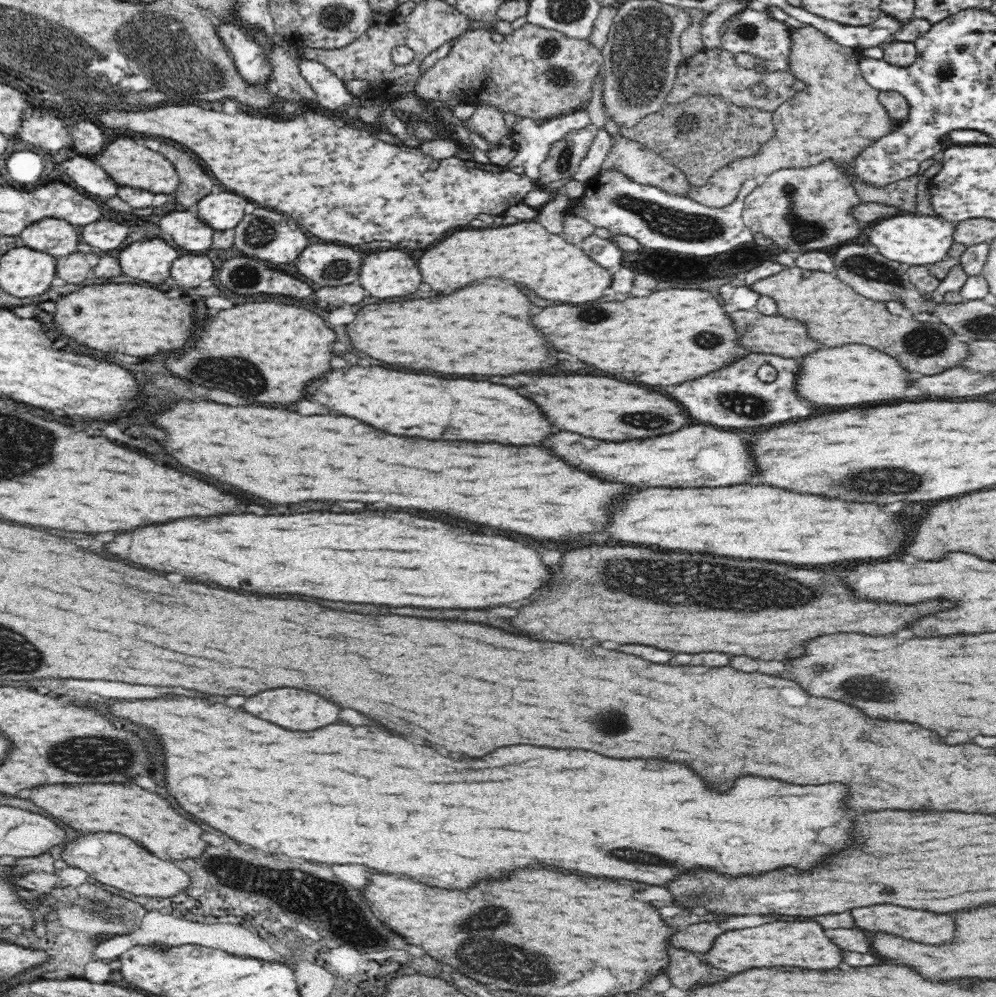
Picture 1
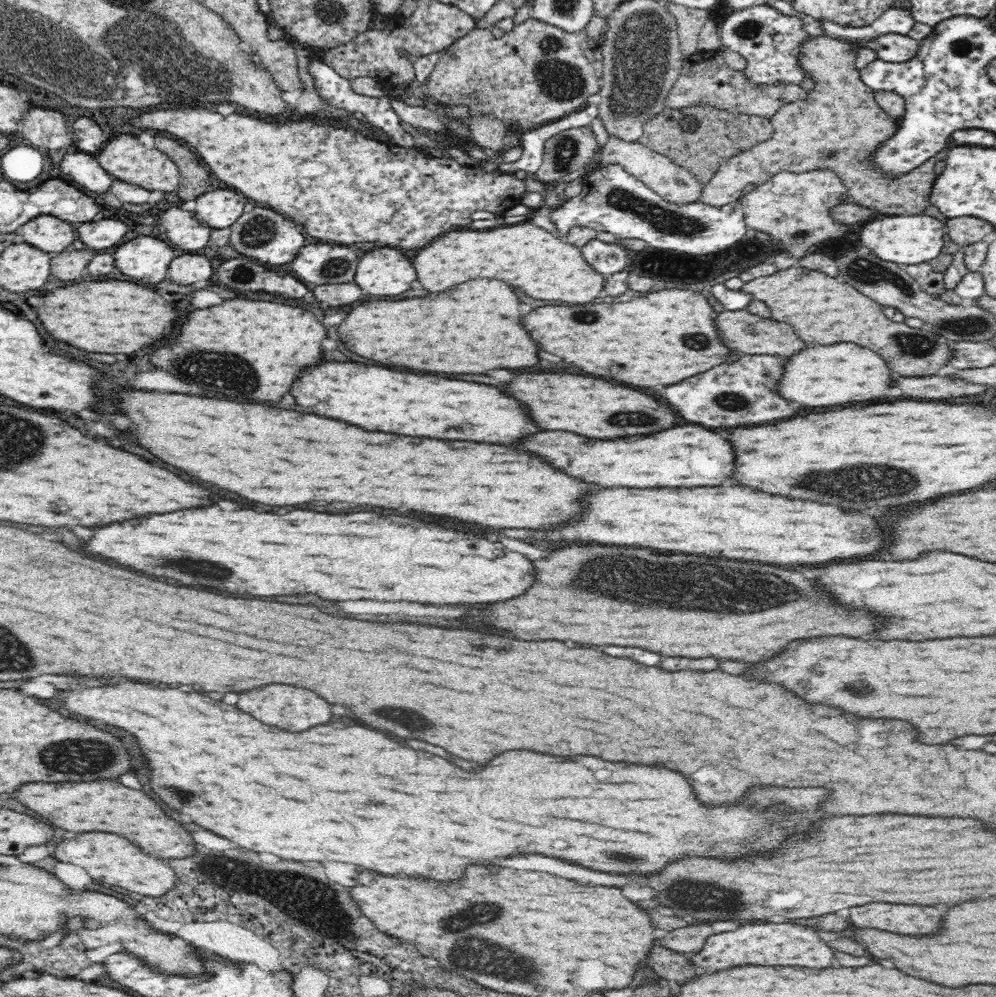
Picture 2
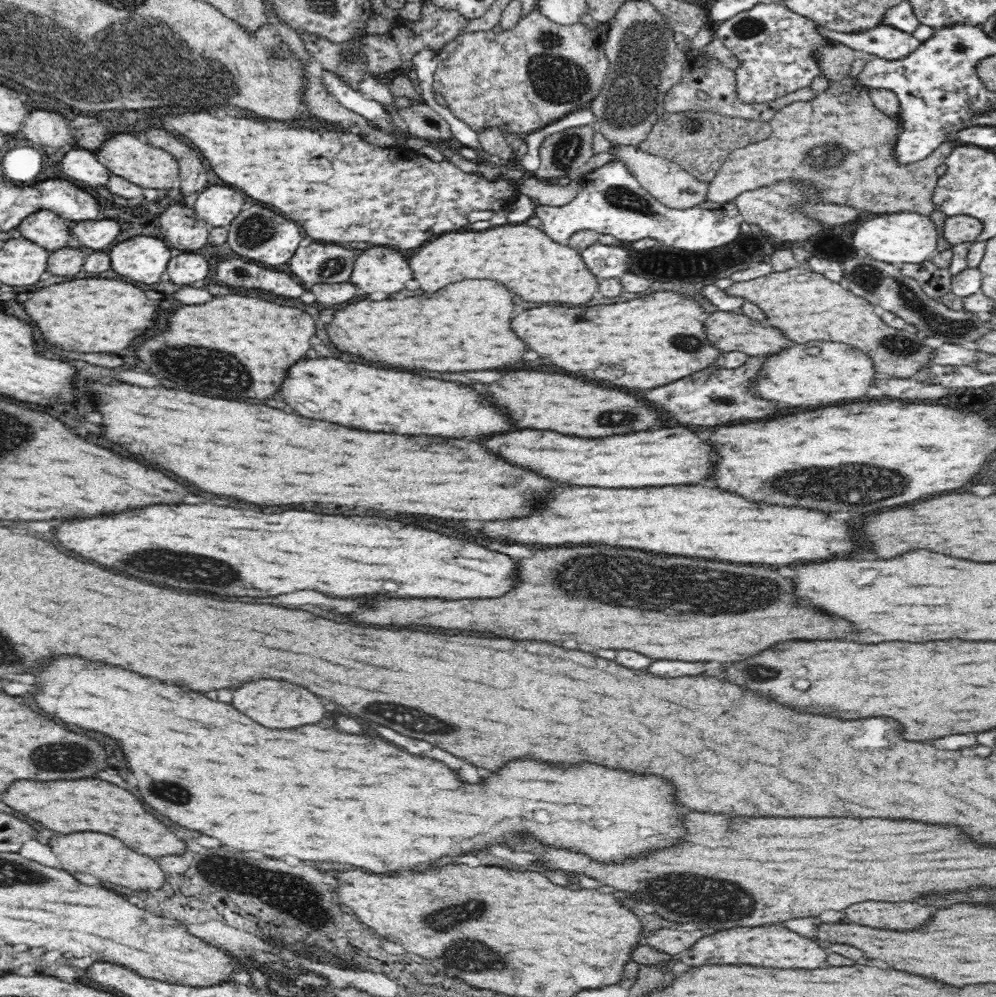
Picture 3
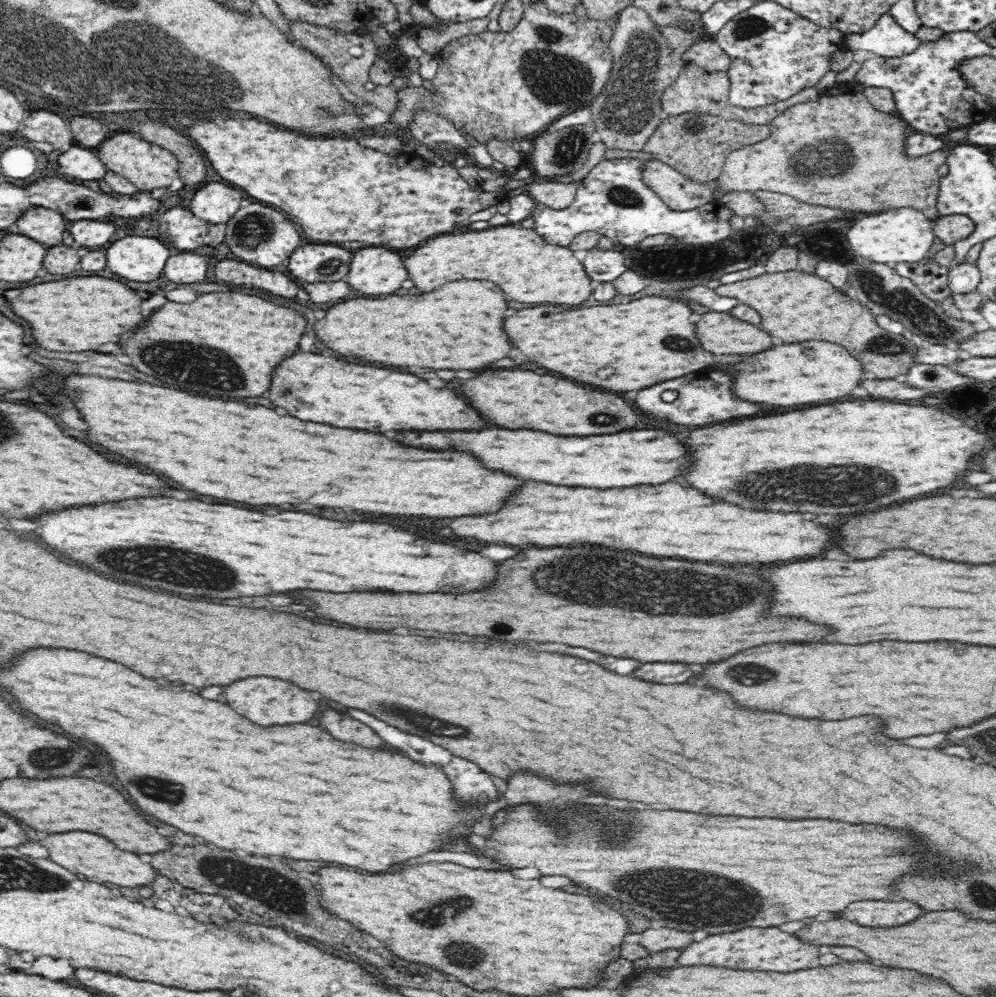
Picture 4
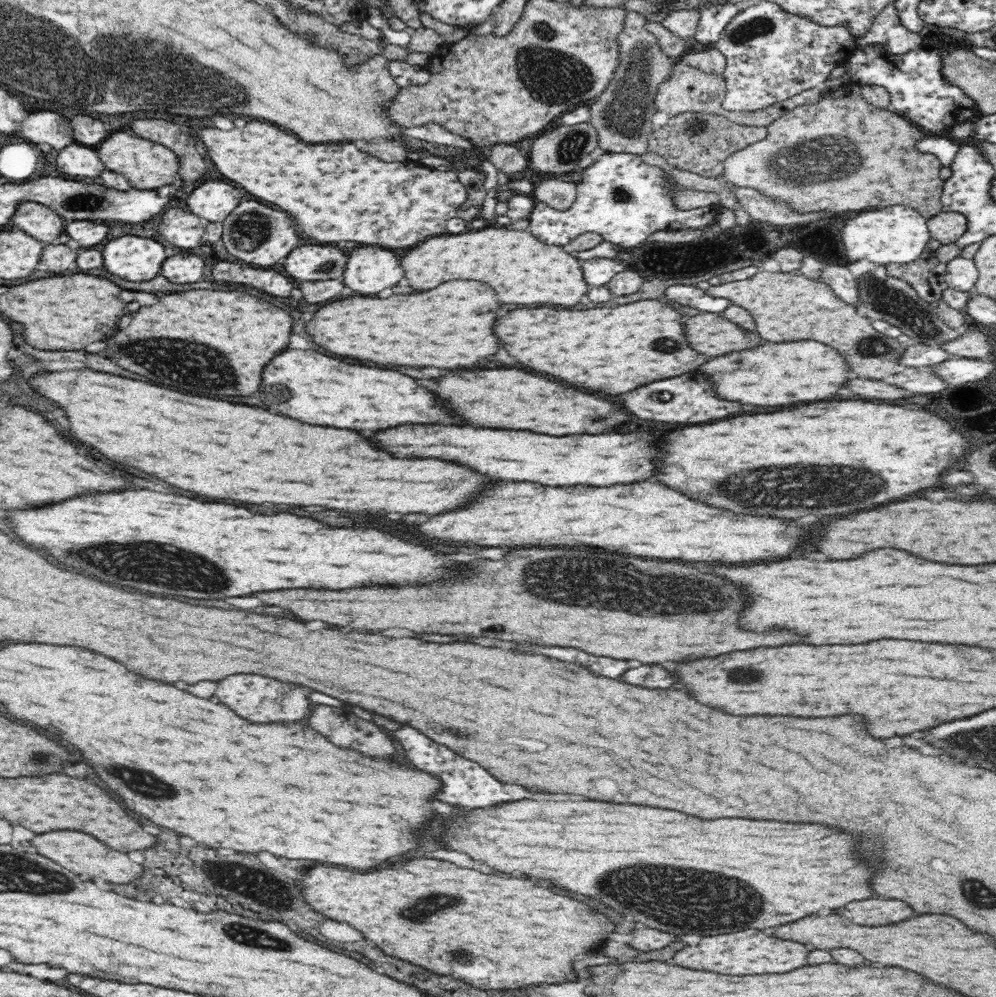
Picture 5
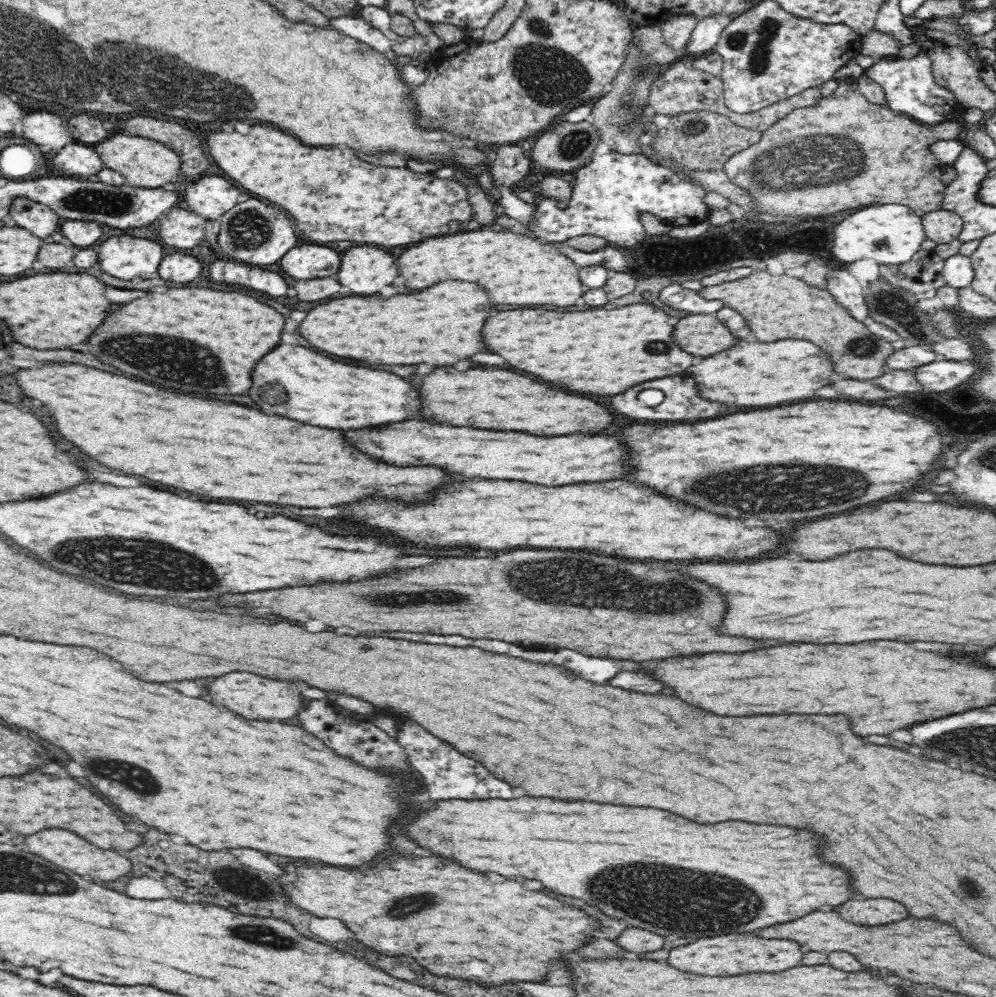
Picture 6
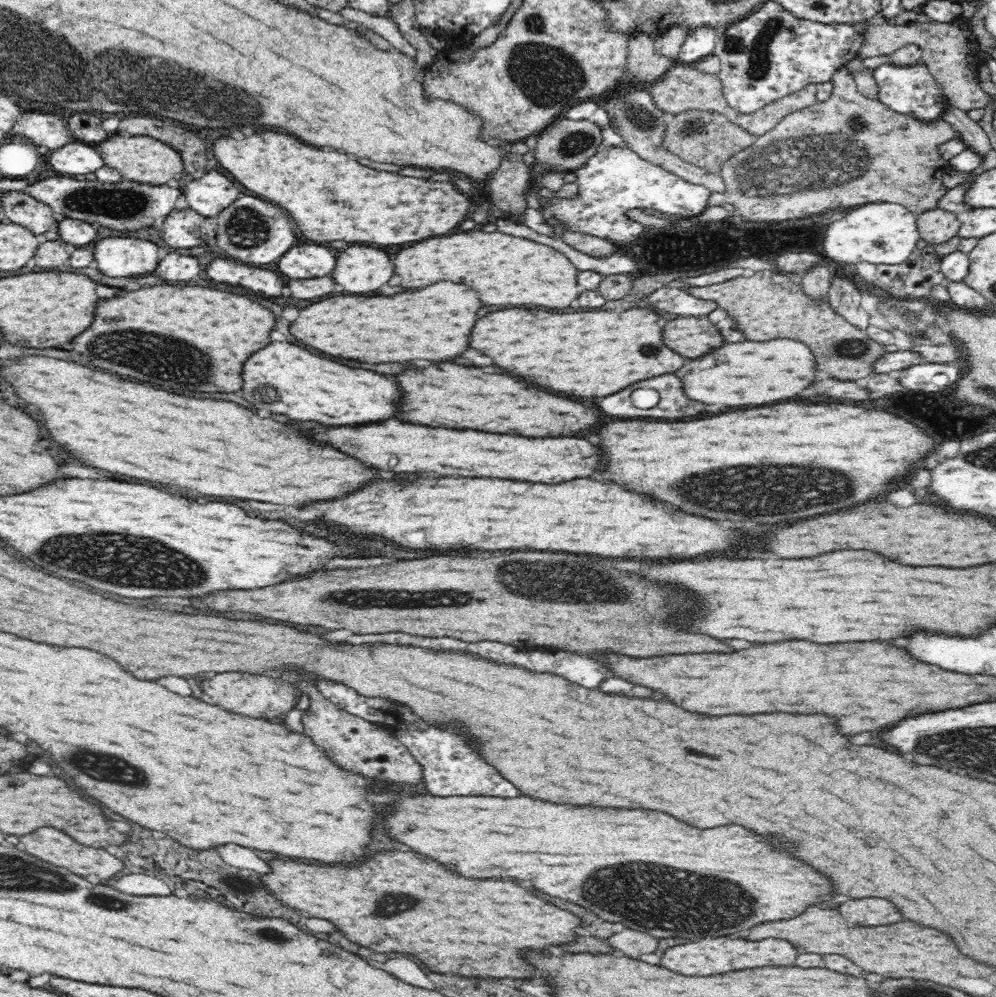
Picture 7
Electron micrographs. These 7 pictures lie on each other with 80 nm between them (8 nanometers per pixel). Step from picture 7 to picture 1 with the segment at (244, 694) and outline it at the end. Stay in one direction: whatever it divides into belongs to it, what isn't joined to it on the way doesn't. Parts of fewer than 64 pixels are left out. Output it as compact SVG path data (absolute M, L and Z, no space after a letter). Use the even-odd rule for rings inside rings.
M276 688L276 690L264 690L256 696L246 698L244 706L246 712L256 714L262 720L268 720L272 724L278 724L282 728L288 730L300 730L300 732L308 732L308 730L316 730L320 726L332 724L338 720L338 706L324 700L318 694L306 692L306 690L294 690L294 688Z

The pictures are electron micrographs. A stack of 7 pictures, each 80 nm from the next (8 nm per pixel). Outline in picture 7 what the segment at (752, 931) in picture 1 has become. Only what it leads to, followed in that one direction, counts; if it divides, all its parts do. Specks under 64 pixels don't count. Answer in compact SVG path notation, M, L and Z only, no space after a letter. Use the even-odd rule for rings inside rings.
M739 934L736 938L728 937L712 937L708 938L708 940L698 940L698 941L689 941L688 943L682 943L678 946L672 946L670 950L666 950L664 954L662 954L662 958L660 958L660 962L658 962L658 966L662 966L662 968L668 968L668 970L672 970L672 972L678 972L678 974L686 974L686 976L708 976L708 974L722 974L722 972L730 972L730 970L742 970L742 968L756 968L756 966L794 966L796 964L796 958L798 958L798 950L790 944L790 942L786 942L786 940L774 940L774 938L770 938L770 940L760 940L760 942L748 942L748 940L740 940L738 936L742 936Z

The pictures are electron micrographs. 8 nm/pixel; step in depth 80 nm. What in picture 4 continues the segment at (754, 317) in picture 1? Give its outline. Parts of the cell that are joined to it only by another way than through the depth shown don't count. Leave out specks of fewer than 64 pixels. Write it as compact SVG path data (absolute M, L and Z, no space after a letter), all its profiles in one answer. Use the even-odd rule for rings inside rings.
M708 311L694 318L696 336L712 354L756 354L774 342L760 326L746 323L727 312Z

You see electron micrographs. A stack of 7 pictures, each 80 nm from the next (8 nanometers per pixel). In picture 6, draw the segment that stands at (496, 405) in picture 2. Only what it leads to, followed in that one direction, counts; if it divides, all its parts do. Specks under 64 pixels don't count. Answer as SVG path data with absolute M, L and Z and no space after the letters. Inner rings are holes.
M280 344L264 356L262 364L256 362L252 370L252 388L246 396L250 396L266 414L280 414L322 428L356 430L420 416L418 392L396 374L334 362L308 348L292 344Z

